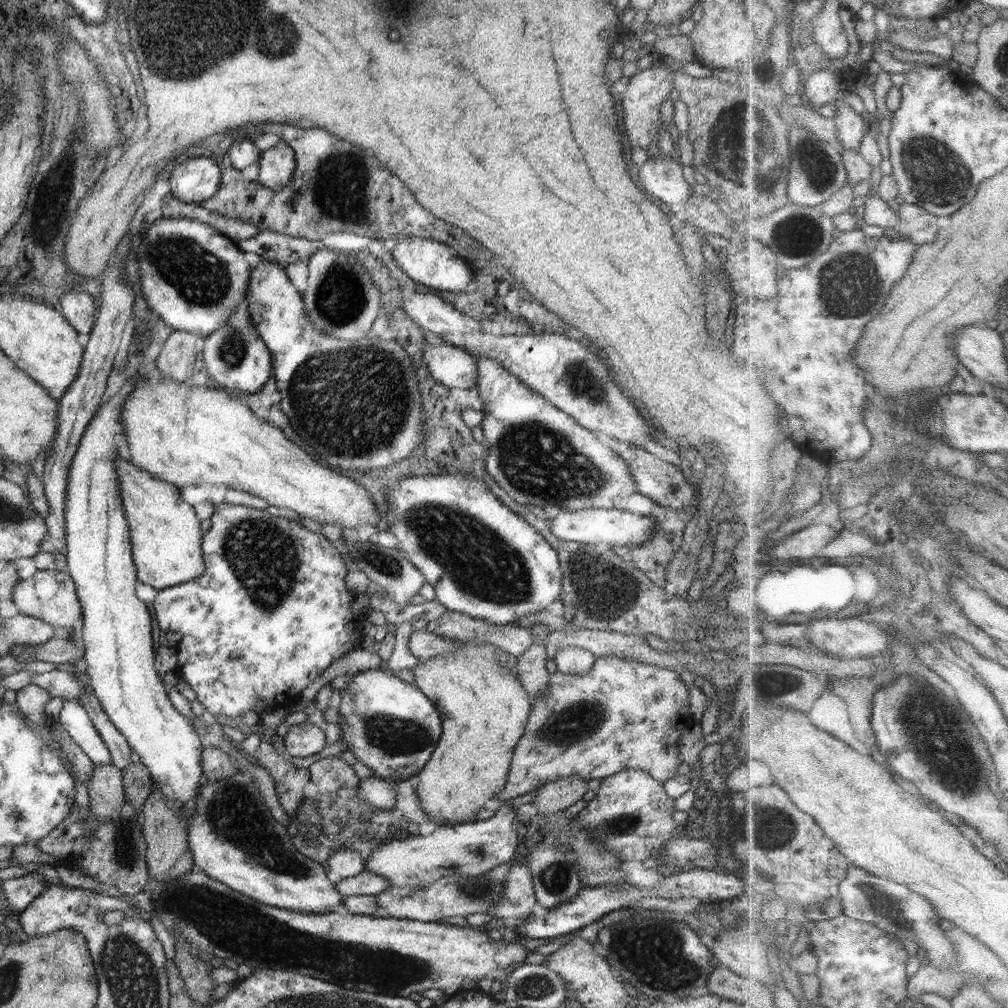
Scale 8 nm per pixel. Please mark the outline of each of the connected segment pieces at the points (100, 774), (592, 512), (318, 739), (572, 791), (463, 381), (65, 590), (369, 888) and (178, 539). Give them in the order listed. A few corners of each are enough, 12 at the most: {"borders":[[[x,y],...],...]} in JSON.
{"borders":[[[94,764],[86,782],[90,811],[98,822],[120,814],[122,771]],[[559,508],[548,520],[568,542],[640,544],[652,516],[625,509]],[[314,724],[290,726],[283,745],[291,756],[308,758],[328,745]],[[570,775],[540,786],[532,803],[551,816],[578,802],[587,780]],[[422,341],[432,378],[448,389],[477,385],[475,357],[450,343]],[[52,567],[13,591],[20,615],[59,634],[82,624],[75,583]],[[370,873],[334,878],[343,897],[375,896],[392,886]],[[118,456],[137,580],[157,591],[206,571],[181,489]]]}

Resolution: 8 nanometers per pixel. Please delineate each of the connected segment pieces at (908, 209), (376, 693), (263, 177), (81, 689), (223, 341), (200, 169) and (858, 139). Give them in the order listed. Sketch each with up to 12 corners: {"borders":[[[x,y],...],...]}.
{"borders":[[[901,205],[903,237],[918,246],[939,241],[940,217]],[[389,669],[340,692],[346,750],[374,777],[426,766],[442,718]],[[286,141],[260,151],[256,182],[269,189],[290,183],[296,164]],[[58,669],[34,674],[32,683],[54,698],[78,699],[84,681]],[[244,303],[205,337],[215,387],[254,394],[272,355]],[[190,158],[169,177],[182,202],[210,200],[221,169],[214,160]],[[836,100],[843,149],[860,150],[871,128],[869,116]]]}

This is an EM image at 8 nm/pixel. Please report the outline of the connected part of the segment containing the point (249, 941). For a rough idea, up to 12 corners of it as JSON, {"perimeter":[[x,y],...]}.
{"perimeter":[[204,872],[149,880],[194,949],[362,992],[506,982],[488,930],[304,914]]}

